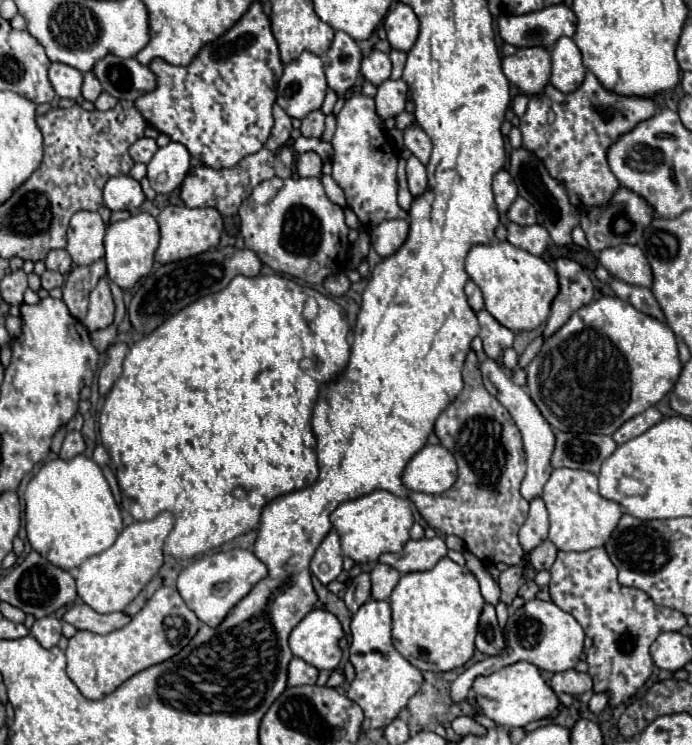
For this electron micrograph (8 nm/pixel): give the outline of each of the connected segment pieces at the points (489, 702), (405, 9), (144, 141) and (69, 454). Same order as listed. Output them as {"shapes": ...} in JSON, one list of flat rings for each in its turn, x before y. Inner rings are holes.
{"shapes":[[[514,663,508,667,502,667,500,671,492,675,480,675,472,683,472,691,476,697,476,705,480,713,488,719,492,719,500,727,524,727,530,721,544,719,552,715,558,709,558,697,544,681,538,667,532,663]],[[398,3,384,19,384,29,392,49,408,51,418,39,418,17,410,5]],[[142,137,138,139,132,147,130,147,130,155,136,163,148,163,152,159,152,155,158,151,158,145,154,139,148,139,148,137]],[[70,431,62,443,60,459,72,459,72,457,84,453,84,449,86,449,86,443,84,443,80,431]]]}

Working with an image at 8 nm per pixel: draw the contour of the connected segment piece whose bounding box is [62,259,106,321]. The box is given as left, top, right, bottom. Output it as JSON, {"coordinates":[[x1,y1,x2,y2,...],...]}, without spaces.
{"coordinates":[[98,259,92,265,86,267,72,267,72,271,68,273,66,281,64,281,64,301,70,309,70,313,78,319,84,321,86,319,86,311,88,311,88,295,90,291,96,287,98,279,106,275,106,263,104,259]]}

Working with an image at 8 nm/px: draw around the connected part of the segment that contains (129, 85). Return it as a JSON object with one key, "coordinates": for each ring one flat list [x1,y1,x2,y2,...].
{"coordinates":[[106,55,104,59,96,61,92,73,100,79,102,89,116,99,134,101,156,87,156,77,152,71,146,65,140,65,136,59]]}

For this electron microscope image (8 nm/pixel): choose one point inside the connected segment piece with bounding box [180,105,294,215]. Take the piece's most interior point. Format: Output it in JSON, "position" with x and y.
{"position":[224,189]}

